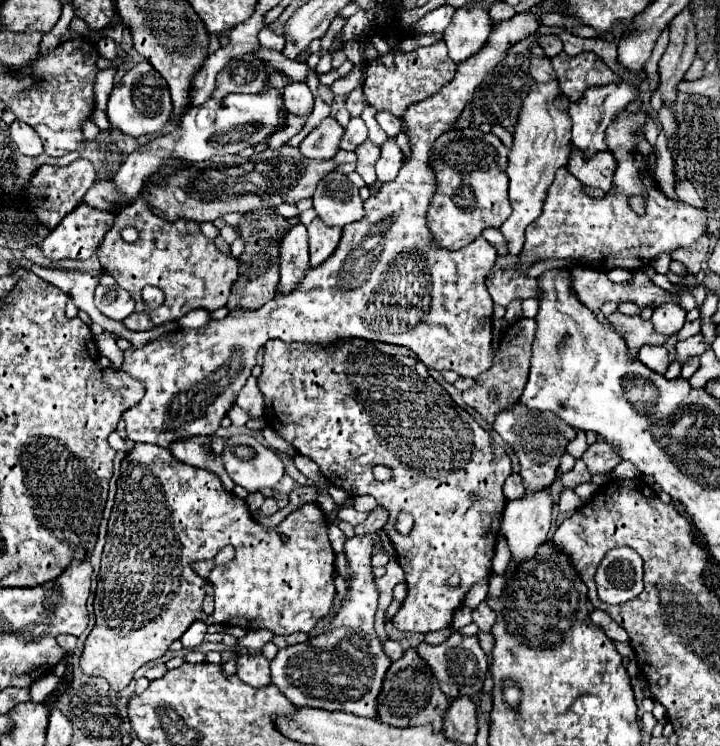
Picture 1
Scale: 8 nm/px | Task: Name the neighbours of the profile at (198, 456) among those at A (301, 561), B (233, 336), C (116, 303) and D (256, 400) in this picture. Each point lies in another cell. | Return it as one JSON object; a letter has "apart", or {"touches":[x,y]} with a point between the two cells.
{"A":{"touches":[200,468]},"B":{"touches":[188,437]},"C":"apart","D":"apart"}

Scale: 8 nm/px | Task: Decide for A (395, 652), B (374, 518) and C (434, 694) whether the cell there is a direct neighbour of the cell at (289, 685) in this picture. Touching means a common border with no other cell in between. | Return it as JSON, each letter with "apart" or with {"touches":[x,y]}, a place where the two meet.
{"A":{"touches":[386,652]},"B":{"touches":[369,533]},"C":{"touches":[381,689]}}

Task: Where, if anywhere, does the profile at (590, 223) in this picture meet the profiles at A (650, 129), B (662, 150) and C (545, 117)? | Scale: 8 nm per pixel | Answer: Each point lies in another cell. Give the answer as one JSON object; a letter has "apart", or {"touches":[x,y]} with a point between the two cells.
{"A":{"touches":[645,120]},"B":{"touches":[665,193]},"C":{"touches":[541,207]}}

